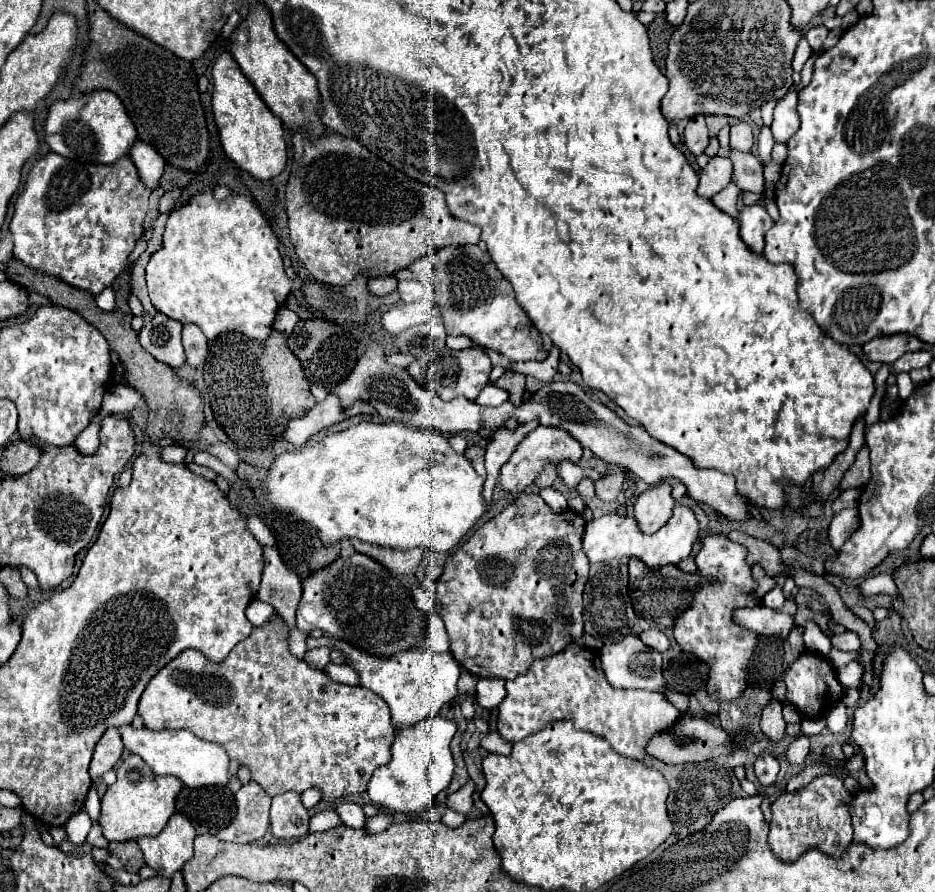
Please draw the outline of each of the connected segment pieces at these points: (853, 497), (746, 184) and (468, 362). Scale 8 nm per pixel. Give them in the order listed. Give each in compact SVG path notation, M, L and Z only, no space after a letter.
M846 489L840 493L840 497L834 501L832 509L838 513L846 507L858 507L858 489Z
M732 149L730 159L734 163L732 167L732 181L742 191L762 193L764 191L764 175L762 175L762 163L754 153L742 153Z
M470 347L470 349L460 349L460 351L442 349L440 353L432 355L432 361L420 359L408 367L412 377L416 377L416 381L420 381L420 385L436 391L442 399L454 399L454 397L462 395L470 401L474 401L476 395L482 391L482 387L488 385L490 369L492 369L490 359L482 347Z

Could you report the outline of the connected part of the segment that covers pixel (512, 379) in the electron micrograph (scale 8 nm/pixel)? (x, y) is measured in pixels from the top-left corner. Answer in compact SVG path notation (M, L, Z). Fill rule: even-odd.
M506 371L494 385L500 387L500 389L504 389L504 391L508 391L508 401L510 401L510 403L512 403L512 401L514 401L516 405L522 403L522 389L520 389L520 387L524 387L524 375Z

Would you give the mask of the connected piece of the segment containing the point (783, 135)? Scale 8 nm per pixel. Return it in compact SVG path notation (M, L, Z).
M790 91L780 99L780 103L774 109L774 121L772 121L772 133L774 139L780 143L786 143L792 133L796 133L796 127L800 127L800 119L796 113L796 91Z

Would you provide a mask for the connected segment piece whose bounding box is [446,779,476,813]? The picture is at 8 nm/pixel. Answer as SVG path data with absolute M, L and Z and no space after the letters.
M470 779L466 785L462 785L458 791L454 791L452 795L448 795L446 805L454 811L462 811L462 813L470 813L472 809L472 793L476 789L476 783Z

